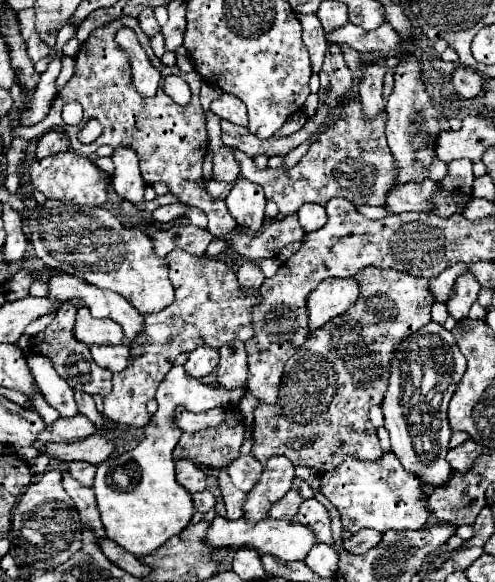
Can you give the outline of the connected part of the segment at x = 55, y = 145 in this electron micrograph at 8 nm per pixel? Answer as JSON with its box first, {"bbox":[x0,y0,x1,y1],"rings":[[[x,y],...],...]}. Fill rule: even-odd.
{"bbox":[37,131,69,157],"rings":[[[49,131],[45,135],[39,137],[39,145],[37,145],[37,157],[49,157],[55,155],[59,151],[69,151],[69,137],[63,131]]]}

